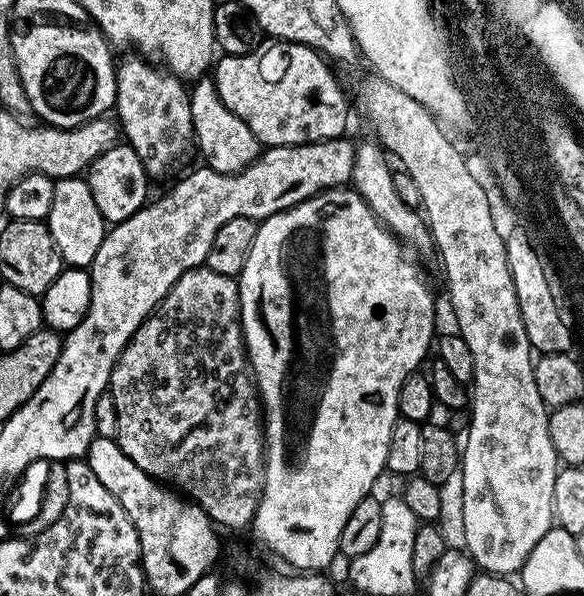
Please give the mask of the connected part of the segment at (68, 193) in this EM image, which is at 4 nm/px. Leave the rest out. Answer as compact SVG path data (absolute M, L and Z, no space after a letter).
M85 176L59 177L52 191L52 211L46 216L46 226L60 251L63 262L75 269L86 269L96 259L100 243L104 243L108 222L100 215L96 199L92 199L92 187L88 187Z

